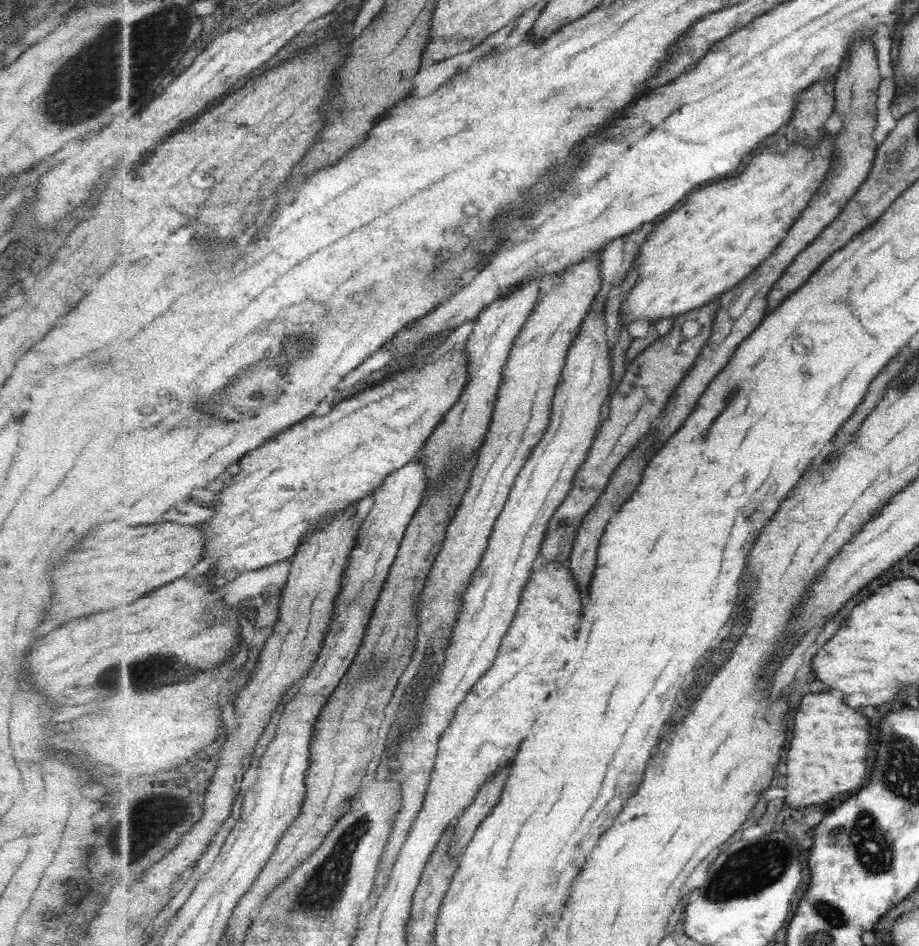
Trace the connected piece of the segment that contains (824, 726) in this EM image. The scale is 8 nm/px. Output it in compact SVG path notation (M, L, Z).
M807 694L800 702L793 728L795 736L787 752L789 780L786 780L785 800L788 806L815 806L829 802L841 794L861 790L871 776L869 752L871 744L875 742L871 720L855 708L849 708L843 698L837 698L837 694Z

